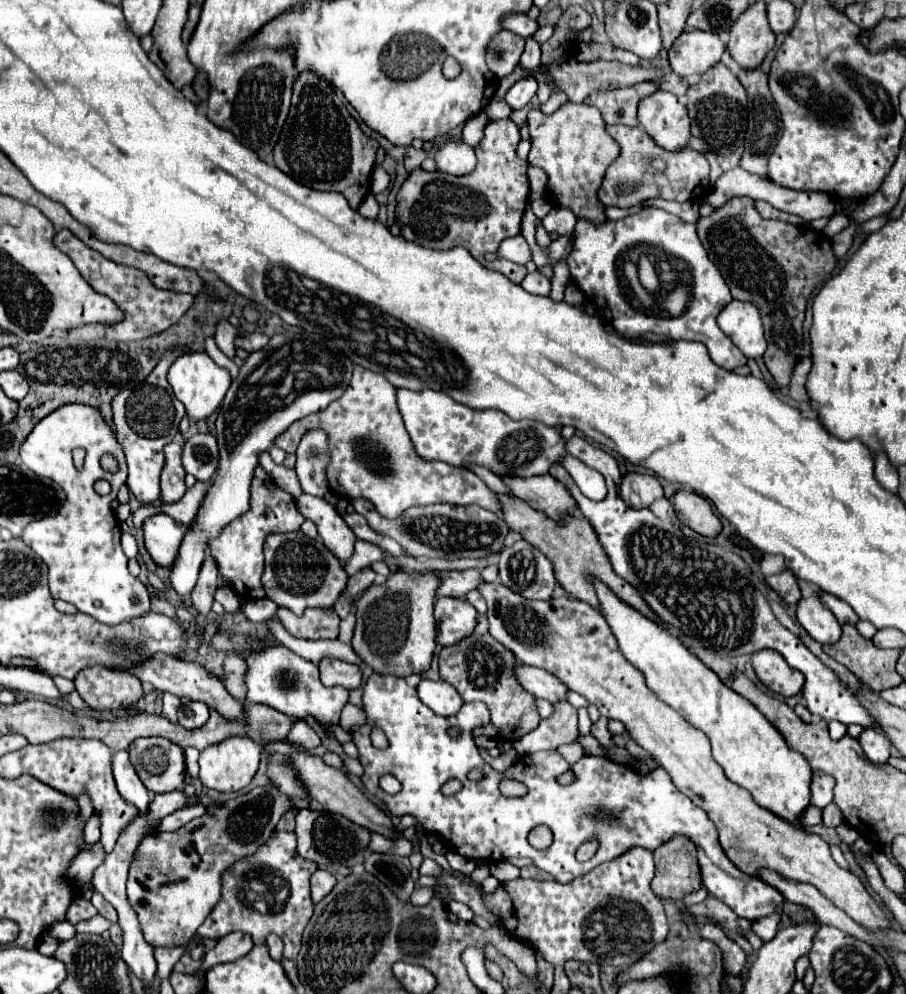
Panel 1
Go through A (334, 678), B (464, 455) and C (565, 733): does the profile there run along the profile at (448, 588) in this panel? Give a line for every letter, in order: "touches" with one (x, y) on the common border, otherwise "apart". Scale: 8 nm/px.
A: apart
B: apart
C: apart

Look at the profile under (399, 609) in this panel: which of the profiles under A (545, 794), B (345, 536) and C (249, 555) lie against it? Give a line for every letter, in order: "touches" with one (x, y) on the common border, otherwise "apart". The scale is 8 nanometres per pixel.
A: touches (388, 674)
B: apart
C: apart

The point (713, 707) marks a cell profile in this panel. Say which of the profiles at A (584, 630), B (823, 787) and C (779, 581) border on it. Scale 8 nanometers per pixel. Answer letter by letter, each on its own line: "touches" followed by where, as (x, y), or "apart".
A: touches (690, 724)
B: touches (811, 787)
C: apart

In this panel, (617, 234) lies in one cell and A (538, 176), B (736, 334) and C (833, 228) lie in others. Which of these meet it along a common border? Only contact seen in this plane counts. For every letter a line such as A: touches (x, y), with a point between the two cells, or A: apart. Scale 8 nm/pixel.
A: apart
B: touches (727, 334)
C: apart

